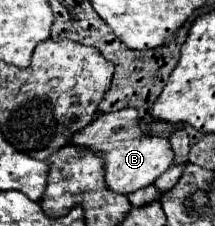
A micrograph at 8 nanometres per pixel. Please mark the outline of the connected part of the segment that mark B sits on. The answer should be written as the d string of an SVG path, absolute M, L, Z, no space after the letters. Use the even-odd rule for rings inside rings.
M120 111L100 115L98 119L94 119L86 129L74 133L70 145L100 153L104 157L108 189L122 195L130 195L146 185L152 185L172 165L174 159L174 151L170 149L168 139L144 137L136 125L130 127L126 123L126 117L122 119Z

